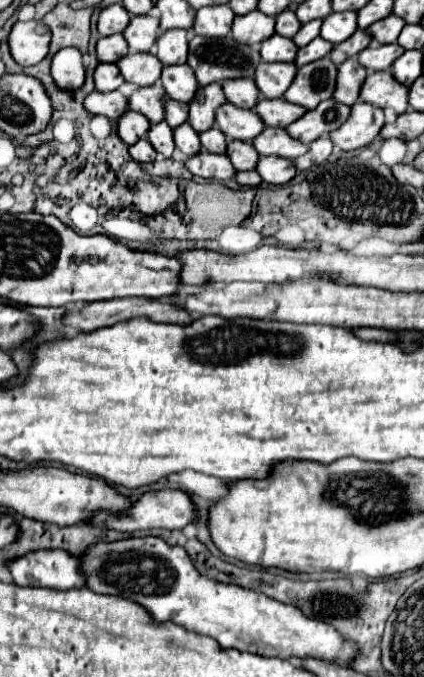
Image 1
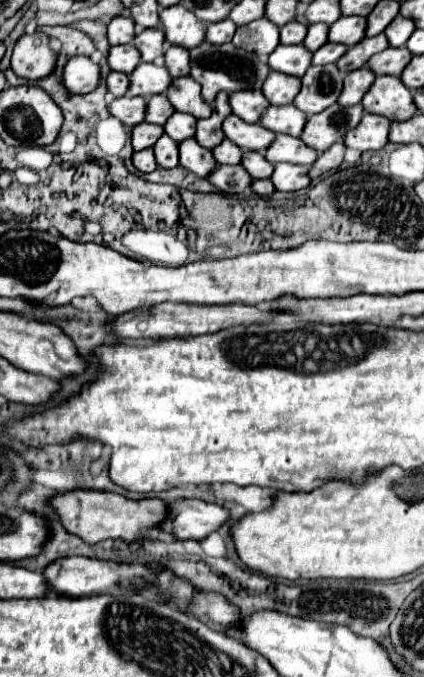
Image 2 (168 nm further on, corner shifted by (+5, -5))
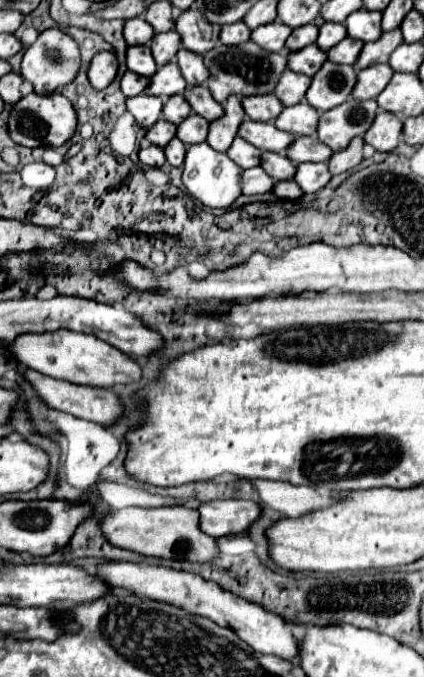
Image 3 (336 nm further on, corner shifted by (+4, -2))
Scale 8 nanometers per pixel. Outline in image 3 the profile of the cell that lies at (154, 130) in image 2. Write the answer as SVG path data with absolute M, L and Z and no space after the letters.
M160 118L154 126L150 126L146 130L146 140L150 140L156 146L166 146L170 142L170 138L174 138L174 128L176 128L174 124Z

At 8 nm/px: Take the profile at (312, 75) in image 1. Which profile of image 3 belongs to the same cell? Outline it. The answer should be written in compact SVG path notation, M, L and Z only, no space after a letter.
M328 60L312 76L312 84L306 92L308 104L320 114L346 102L356 84L356 74L348 64L330 64Z

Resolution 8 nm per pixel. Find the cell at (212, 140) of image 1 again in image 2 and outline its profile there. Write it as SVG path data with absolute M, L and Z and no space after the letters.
M223 139L223 143L213 149L213 155L219 165L239 165L243 151L233 141Z

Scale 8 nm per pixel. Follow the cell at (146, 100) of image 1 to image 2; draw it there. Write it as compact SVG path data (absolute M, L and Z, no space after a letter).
M159 93L159 95L153 95L147 103L147 123L157 123L157 125L163 125L169 115L173 115L175 109L173 105L169 103L167 95L165 93Z

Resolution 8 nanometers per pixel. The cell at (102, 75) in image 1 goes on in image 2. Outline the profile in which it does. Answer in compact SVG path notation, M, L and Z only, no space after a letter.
M113 71L109 77L107 77L107 89L109 89L109 93L113 95L113 97L123 97L125 93L127 93L127 89L129 89L129 79L127 79L129 75L125 75L125 73L117 73L117 71Z

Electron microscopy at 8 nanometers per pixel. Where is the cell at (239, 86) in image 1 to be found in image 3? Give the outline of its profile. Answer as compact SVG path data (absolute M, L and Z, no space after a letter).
M256 94L256 96L246 96L242 98L242 106L244 112L250 120L256 122L270 122L278 116L278 112L282 112L282 102L274 96L274 94Z

